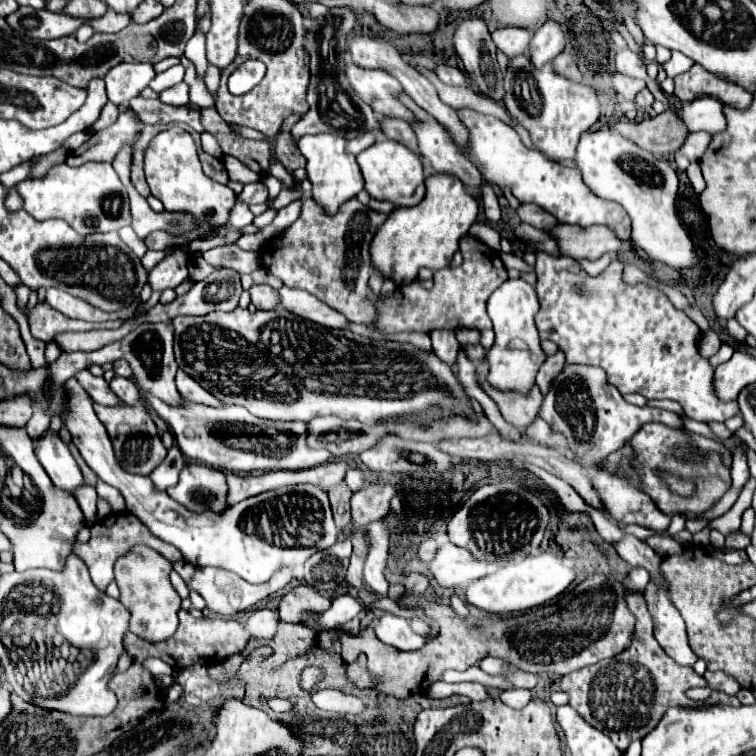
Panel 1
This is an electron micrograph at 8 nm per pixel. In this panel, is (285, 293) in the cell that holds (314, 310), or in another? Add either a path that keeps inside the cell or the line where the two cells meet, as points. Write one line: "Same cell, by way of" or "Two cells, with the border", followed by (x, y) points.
Same cell, by way of (300, 303)

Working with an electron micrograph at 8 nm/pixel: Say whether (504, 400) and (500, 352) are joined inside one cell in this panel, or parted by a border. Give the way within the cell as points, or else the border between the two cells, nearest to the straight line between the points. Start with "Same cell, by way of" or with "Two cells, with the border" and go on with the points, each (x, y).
Two cells, with the border (485, 359), (489, 362), (487, 381), (491, 385), (496, 386), (496, 388), (505, 391), (528, 393), (530, 388), (535, 385)

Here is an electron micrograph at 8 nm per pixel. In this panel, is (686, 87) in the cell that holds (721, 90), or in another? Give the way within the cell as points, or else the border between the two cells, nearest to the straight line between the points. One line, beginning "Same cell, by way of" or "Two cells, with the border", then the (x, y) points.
Same cell, by way of (703, 85)

